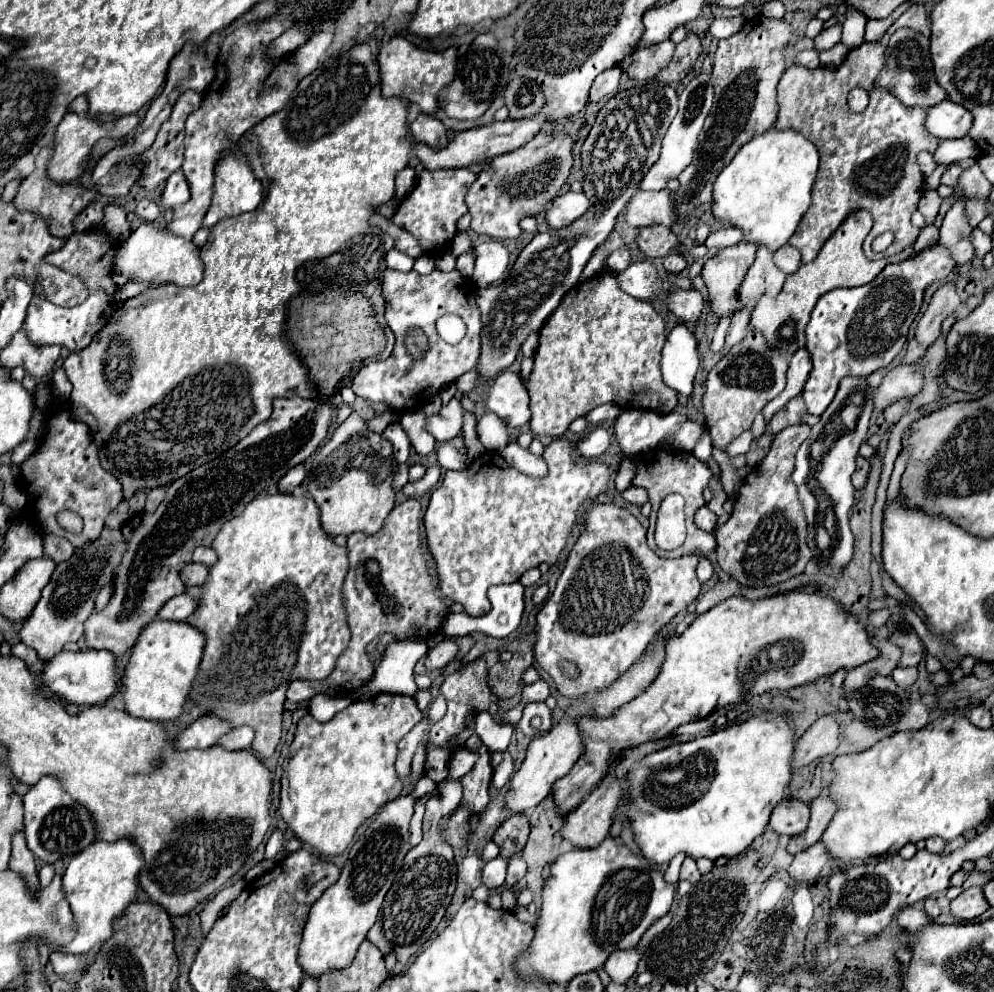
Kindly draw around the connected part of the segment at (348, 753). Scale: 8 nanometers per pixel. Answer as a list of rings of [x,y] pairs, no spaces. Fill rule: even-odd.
[[[389,693],[375,695],[369,701],[353,701],[347,709],[339,711],[327,723],[319,723],[311,715],[305,715],[297,725],[289,759],[283,767],[285,771],[280,779],[279,813],[285,819],[287,827],[295,833],[295,837],[319,855],[341,855],[353,841],[357,829],[385,803],[399,797],[403,785],[395,771],[397,743],[421,719],[423,713],[419,711],[413,697]]]

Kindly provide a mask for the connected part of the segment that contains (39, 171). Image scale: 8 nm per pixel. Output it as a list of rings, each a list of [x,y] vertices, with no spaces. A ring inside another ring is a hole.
[[[45,145],[41,149],[41,153],[35,159],[35,171],[21,181],[19,191],[17,191],[15,199],[13,199],[13,205],[17,207],[17,211],[33,211],[33,213],[41,215],[45,219],[51,235],[55,235],[55,237],[69,237],[73,233],[73,219],[75,219],[75,215],[79,215],[95,199],[95,193],[85,189],[85,187],[79,187],[75,183],[49,181],[49,177],[45,175],[45,167],[47,167],[47,161],[51,159],[51,153],[53,153],[51,145]]]

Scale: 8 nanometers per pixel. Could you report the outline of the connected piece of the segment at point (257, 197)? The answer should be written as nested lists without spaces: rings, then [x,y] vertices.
[[[225,153],[217,161],[213,187],[215,187],[213,189],[213,201],[211,201],[211,207],[207,209],[205,217],[203,217],[203,227],[213,227],[217,221],[221,221],[225,217],[239,217],[241,213],[255,211],[263,199],[261,181],[253,175],[251,167],[247,163],[243,163],[243,159],[237,157],[235,153]]]

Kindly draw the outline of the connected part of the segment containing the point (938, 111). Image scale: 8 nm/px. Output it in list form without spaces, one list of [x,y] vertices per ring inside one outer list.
[[[949,99],[929,107],[927,117],[925,117],[927,131],[941,141],[965,137],[969,133],[971,123],[973,123],[971,113],[965,107],[951,103]]]

